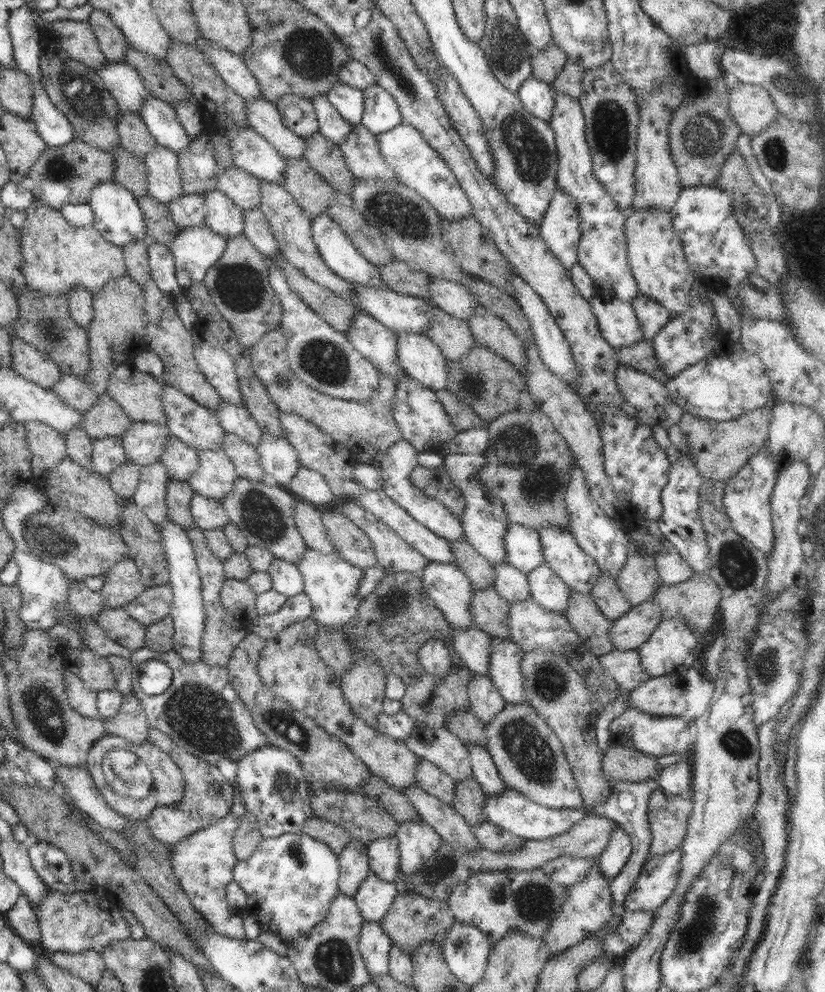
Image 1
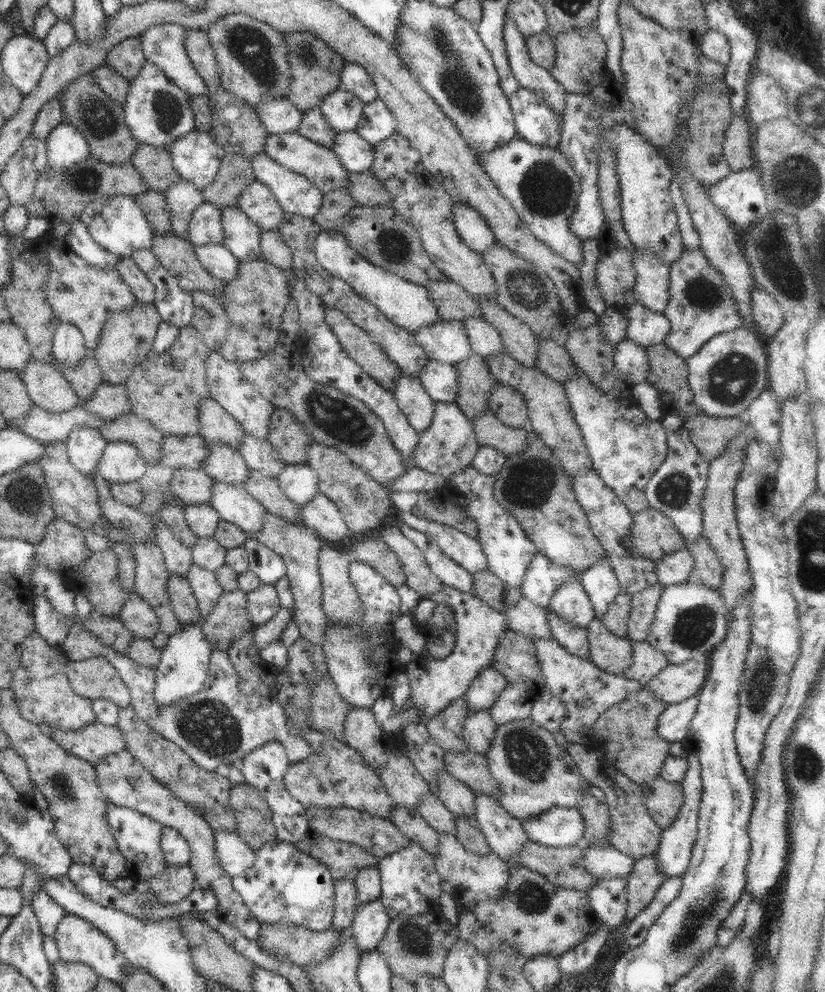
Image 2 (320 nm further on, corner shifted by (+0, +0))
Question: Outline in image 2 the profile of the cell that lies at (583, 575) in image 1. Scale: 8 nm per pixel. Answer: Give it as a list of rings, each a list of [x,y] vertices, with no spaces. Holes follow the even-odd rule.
[[[573,573],[569,580],[565,580],[550,599],[548,607],[562,620],[587,627],[595,619],[595,612],[579,578],[578,573]]]

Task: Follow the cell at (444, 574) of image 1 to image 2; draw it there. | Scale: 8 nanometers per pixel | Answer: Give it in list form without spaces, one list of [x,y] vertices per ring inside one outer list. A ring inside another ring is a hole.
[[[443,584],[442,590],[428,599],[436,604],[446,603],[452,607],[456,623],[455,647],[446,658],[434,659],[414,654],[414,659],[406,663],[405,674],[410,681],[412,695],[410,705],[404,707],[400,714],[415,708],[420,712],[420,716],[418,722],[406,722],[402,728],[412,724],[425,724],[428,720],[437,718],[444,708],[464,696],[471,682],[478,677],[478,673],[491,666],[496,647],[508,628],[505,613],[484,604],[473,592],[460,592]]]

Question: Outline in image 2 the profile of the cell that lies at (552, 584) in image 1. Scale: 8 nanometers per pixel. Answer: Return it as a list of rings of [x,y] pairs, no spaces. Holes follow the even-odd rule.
[[[549,607],[545,609],[545,613],[552,631],[552,637],[560,643],[560,646],[574,656],[580,656],[581,658],[589,660],[587,627],[576,626],[571,622],[562,620]]]

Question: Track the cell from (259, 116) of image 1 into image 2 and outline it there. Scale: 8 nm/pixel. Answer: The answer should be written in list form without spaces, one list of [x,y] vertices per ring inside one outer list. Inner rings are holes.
[[[298,132],[286,134],[269,134],[265,144],[265,153],[278,164],[285,166],[289,171],[297,172],[311,180],[323,193],[347,187],[347,170],[338,160],[332,149],[308,140]]]

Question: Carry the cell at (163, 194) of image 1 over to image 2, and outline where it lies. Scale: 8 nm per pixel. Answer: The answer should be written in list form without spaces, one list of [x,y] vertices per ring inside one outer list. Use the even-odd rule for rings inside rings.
[[[179,178],[176,184],[171,184],[169,189],[164,192],[164,196],[168,210],[170,210],[170,226],[172,226],[173,234],[180,239],[186,239],[188,237],[188,223],[190,223],[192,213],[205,201],[202,193],[189,180]]]

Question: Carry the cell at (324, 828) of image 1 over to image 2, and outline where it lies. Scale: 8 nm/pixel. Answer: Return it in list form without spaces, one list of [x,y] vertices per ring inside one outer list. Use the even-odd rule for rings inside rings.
[[[313,829],[295,845],[325,864],[332,878],[354,878],[358,871],[379,861],[370,851],[354,843],[337,841]]]

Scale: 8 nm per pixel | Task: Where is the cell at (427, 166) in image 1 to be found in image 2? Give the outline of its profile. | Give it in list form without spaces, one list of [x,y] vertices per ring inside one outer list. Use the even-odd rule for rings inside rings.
[[[451,202],[454,226],[459,238],[468,249],[478,255],[484,255],[492,245],[495,238],[484,218],[464,202]]]

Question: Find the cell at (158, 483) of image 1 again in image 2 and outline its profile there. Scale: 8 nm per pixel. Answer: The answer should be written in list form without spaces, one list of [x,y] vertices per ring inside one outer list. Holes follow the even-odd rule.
[[[156,515],[156,543],[162,551],[165,567],[170,575],[177,574],[184,577],[193,563],[191,549],[181,540],[178,540],[168,525],[161,520],[161,515]]]

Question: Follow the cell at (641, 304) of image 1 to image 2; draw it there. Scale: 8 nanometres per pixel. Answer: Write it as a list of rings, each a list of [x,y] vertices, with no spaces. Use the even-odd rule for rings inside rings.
[[[633,252],[636,284],[632,288],[636,302],[654,312],[664,312],[669,301],[670,268],[652,252]]]

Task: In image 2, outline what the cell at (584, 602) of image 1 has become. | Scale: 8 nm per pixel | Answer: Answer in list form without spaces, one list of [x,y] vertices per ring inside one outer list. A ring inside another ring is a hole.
[[[595,618],[587,626],[589,658],[600,670],[624,675],[632,664],[632,641],[618,637]]]

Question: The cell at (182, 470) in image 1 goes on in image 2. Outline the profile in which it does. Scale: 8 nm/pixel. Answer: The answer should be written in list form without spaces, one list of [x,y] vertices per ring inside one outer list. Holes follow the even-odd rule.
[[[173,469],[170,488],[184,505],[209,504],[213,479],[203,469]]]

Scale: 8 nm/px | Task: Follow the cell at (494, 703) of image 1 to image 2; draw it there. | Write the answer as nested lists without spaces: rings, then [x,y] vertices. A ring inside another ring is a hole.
[[[489,711],[468,714],[463,727],[467,749],[485,755],[494,741],[496,728]]]

